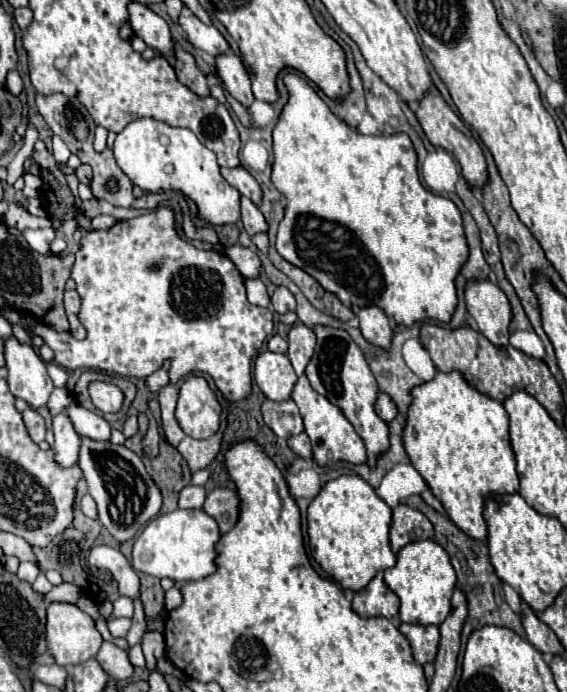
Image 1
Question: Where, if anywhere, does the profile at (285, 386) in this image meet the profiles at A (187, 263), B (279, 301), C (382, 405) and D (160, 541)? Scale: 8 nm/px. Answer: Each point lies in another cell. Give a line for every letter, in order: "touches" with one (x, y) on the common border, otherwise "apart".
A: touches (253, 371)
B: apart
C: apart
D: apart

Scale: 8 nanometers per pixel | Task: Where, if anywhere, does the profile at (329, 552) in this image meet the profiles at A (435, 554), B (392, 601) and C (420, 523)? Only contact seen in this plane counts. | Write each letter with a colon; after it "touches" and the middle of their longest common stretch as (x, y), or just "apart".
A: touches (391, 567)
B: touches (368, 581)
C: touches (388, 534)

